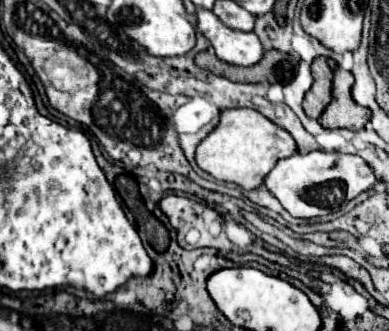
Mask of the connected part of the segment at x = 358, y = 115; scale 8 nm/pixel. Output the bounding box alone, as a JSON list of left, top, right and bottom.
[320,70,370,130]

